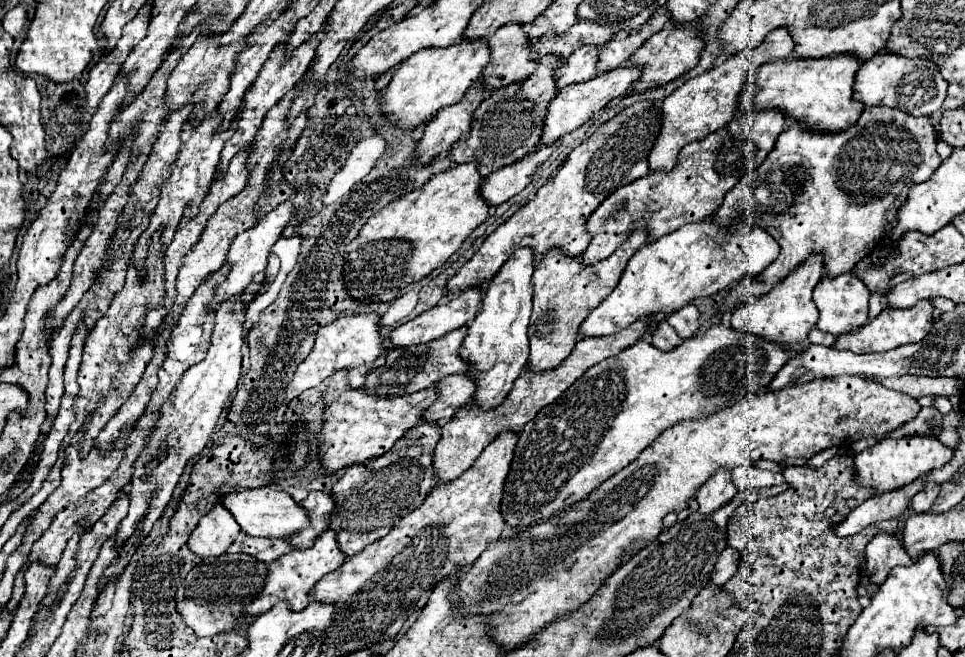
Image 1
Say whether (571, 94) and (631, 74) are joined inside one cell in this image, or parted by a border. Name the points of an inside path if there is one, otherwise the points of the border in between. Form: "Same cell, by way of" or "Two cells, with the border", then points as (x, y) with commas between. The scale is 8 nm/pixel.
Same cell, by way of (578, 87)

